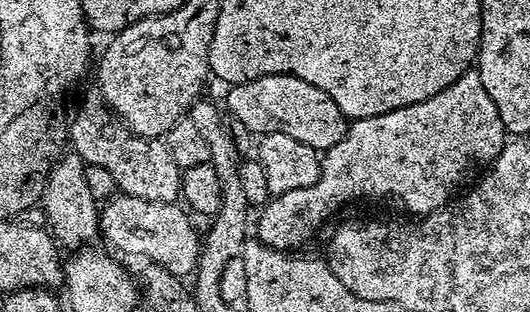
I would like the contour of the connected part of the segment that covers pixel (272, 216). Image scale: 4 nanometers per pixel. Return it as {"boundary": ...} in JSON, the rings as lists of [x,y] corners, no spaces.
{"boundary":[[[468,70],[459,80],[440,90],[440,94],[432,94],[424,102],[353,121],[344,138],[321,153],[322,169],[317,182],[307,188],[275,196],[261,205],[257,239],[278,252],[293,253],[317,234],[318,227],[341,204],[350,204],[353,200],[387,200],[390,204],[407,208],[411,217],[429,216],[431,212],[446,207],[451,197],[463,187],[462,179],[473,168],[481,169],[494,161],[507,142],[506,127],[504,122],[500,122],[496,106],[492,106],[492,98],[488,98],[488,90],[484,90],[484,82],[480,82],[480,74],[477,70]]]}

